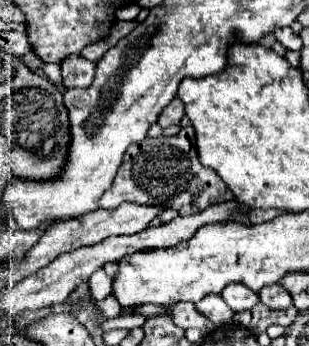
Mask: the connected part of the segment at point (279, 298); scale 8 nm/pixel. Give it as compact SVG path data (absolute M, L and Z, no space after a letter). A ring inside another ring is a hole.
M271 284L271 286L263 286L259 290L259 298L265 306L269 306L271 310L285 310L291 306L291 296L289 292L279 286L279 284Z

